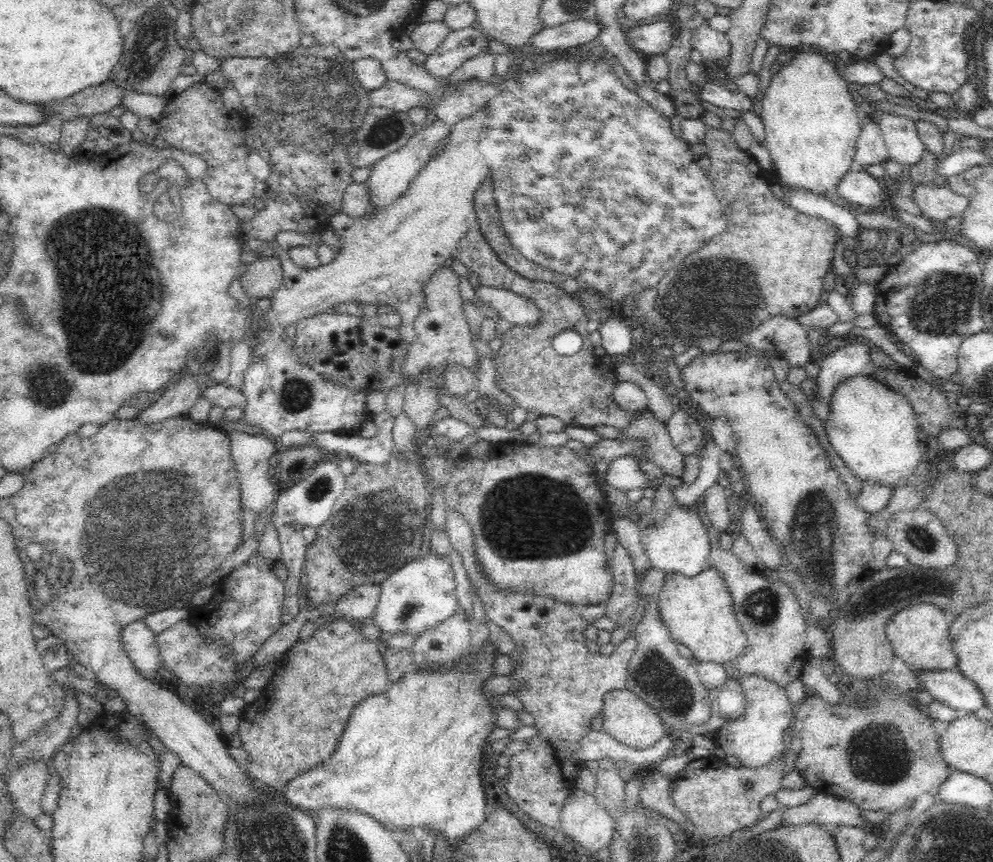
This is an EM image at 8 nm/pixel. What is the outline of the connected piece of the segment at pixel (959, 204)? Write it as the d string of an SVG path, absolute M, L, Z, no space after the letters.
M941 182L933 186L916 185L911 199L920 207L923 217L941 221L957 216L968 206L968 200L964 196L955 194Z

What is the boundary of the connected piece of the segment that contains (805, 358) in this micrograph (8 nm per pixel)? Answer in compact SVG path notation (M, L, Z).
M778 315L743 334L741 340L752 348L777 352L791 368L805 368L811 362L811 341L807 331L794 317Z

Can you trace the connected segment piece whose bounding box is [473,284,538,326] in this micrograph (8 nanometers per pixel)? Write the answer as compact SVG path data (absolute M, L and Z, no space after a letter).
M479 284L473 288L477 300L493 308L496 318L518 326L530 326L538 322L538 307L534 302L495 285Z

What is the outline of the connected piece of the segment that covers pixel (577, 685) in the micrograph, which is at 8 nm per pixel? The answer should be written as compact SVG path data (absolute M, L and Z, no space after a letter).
M447 509L446 514L445 532L449 537L451 548L462 558L462 565L469 578L469 584L472 586L472 592L480 597L487 619L501 628L513 642L514 647L508 653L513 670L509 675L514 683L512 695L516 695L522 701L524 710L533 717L534 729L538 729L532 738L524 740L524 749L511 756L504 776L506 779L504 788L518 808L528 815L528 818L532 818L542 826L559 830L559 816L566 799L574 788L574 776L585 767L586 760L577 757L577 746L591 731L591 721L600 714L605 694L626 689L629 660L637 647L636 629L629 632L619 646L614 646L612 653L607 657L588 651L584 643L586 640L584 630L589 624L592 625L594 620L584 619L582 615L578 615L577 606L556 601L552 597L534 593L504 595L496 591L494 585L482 575L482 567L478 565L478 559L474 555L471 527L454 509Z

